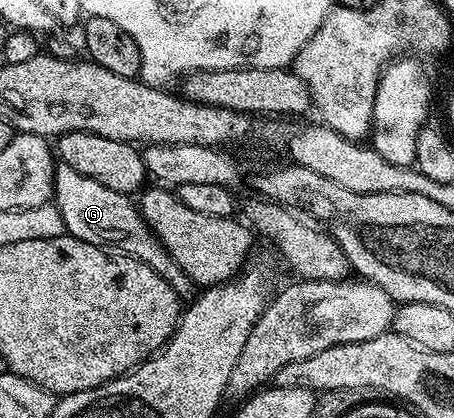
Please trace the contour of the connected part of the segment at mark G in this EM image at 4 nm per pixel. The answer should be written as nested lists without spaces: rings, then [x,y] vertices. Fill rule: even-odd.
[[[56,162],[53,204],[60,211],[66,234],[89,245],[106,247],[120,255],[140,259],[177,292],[192,290],[190,277],[179,268],[177,261],[173,261],[173,257],[169,257],[159,238],[151,232],[131,195],[117,193],[117,189],[109,189],[101,185],[101,181],[93,181],[93,177],[85,177],[83,173],[77,173],[77,169],[69,169],[69,165]]]

